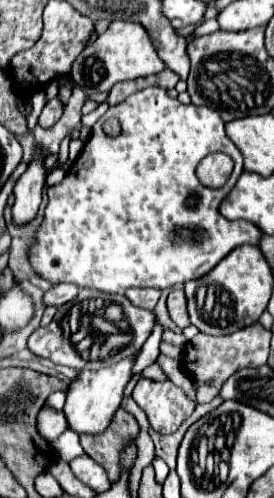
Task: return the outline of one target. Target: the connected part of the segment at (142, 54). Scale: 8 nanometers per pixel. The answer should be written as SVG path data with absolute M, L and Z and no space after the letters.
M115 21L107 27L103 35L99 35L89 47L85 47L79 53L69 75L73 83L77 83L85 91L85 95L91 95L91 93L101 93L101 91L111 91L111 87L119 81L155 75L163 69L165 65L159 59L153 43L149 41L147 31L139 23Z

